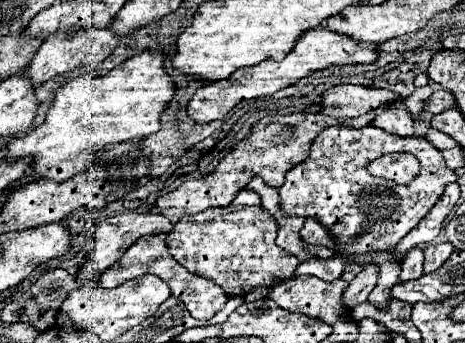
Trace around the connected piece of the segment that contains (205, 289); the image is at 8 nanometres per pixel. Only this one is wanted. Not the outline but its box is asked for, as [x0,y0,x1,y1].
[101,234,227,320]

